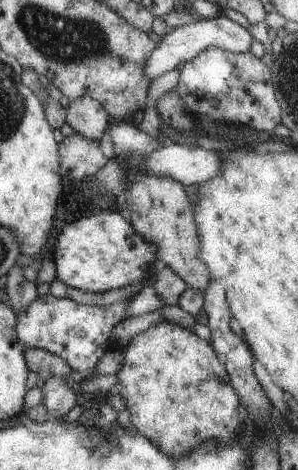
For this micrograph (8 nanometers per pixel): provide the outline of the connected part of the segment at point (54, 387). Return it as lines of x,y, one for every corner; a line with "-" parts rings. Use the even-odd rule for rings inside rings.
63,376
46,379
40,389
41,402
46,407
48,419
57,420
76,404
76,393
67,385

